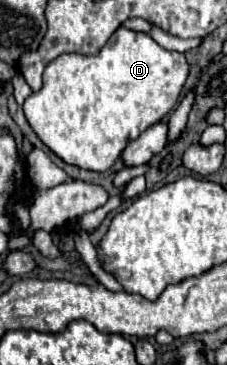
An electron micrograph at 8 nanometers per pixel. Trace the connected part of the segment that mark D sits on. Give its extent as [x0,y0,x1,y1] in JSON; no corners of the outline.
[23,27,189,171]

